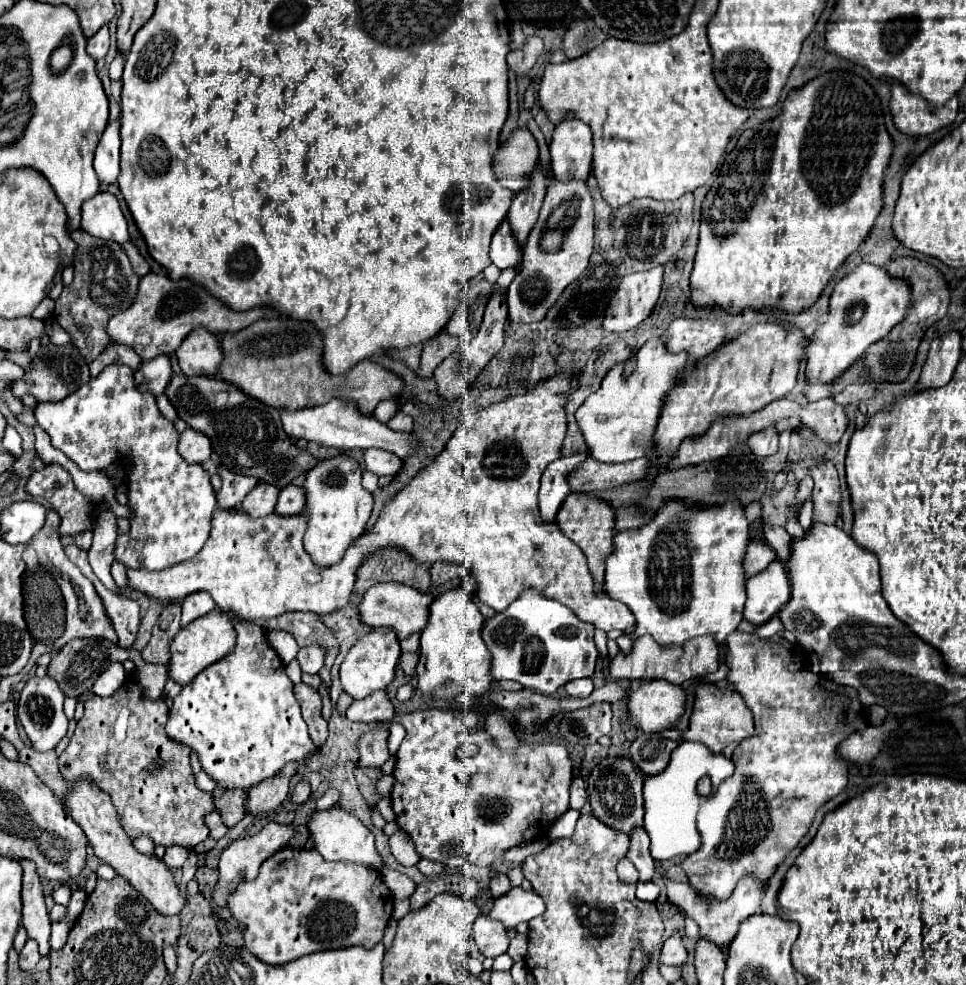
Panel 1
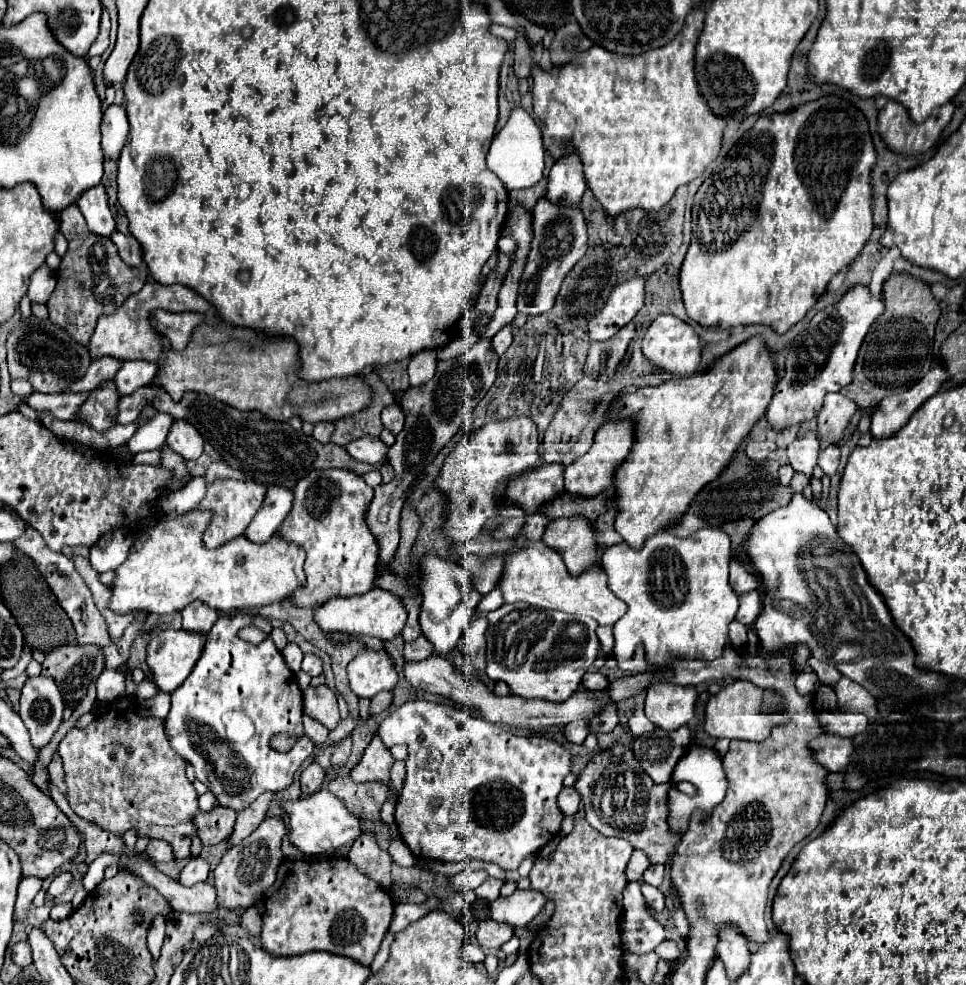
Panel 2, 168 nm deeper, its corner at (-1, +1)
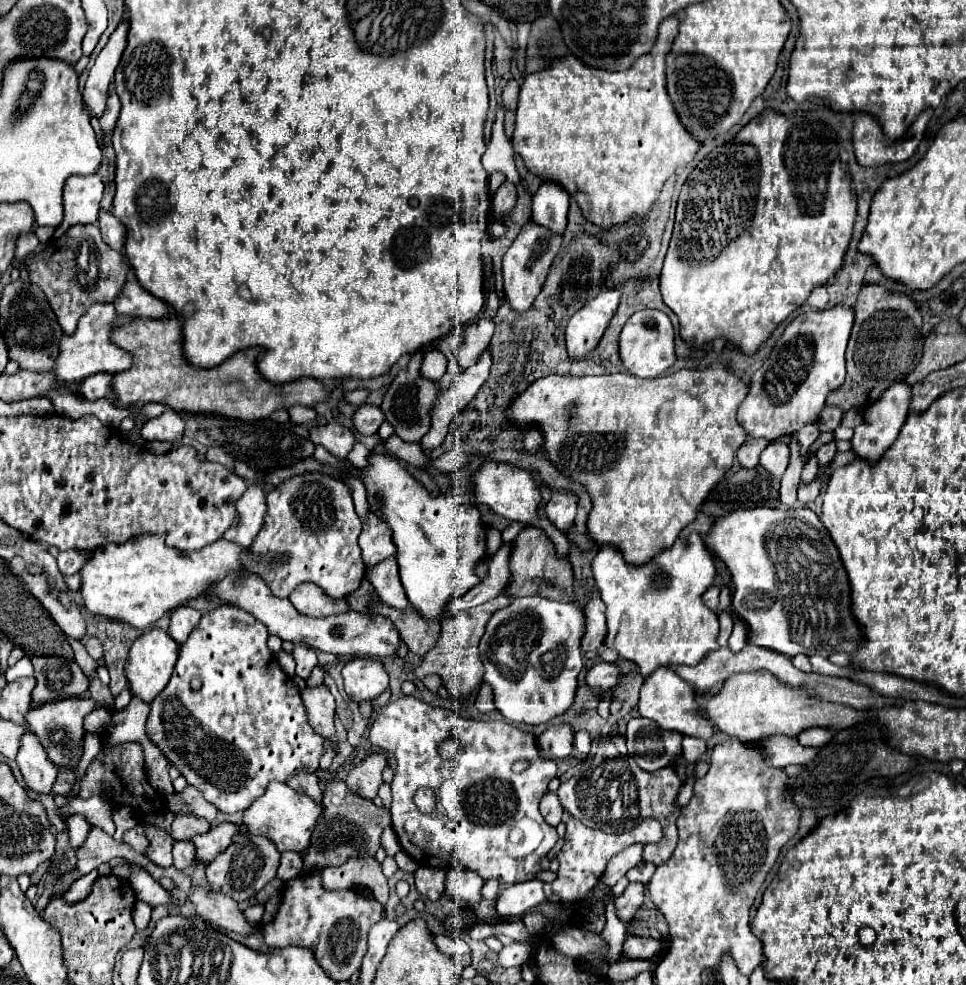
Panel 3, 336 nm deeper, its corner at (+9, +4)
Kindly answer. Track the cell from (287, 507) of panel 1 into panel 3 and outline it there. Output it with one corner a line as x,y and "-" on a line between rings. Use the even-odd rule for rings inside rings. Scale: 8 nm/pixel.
249,485
243,499
237,503
237,523
223,537
239,543
241,547
249,547
253,537
261,531
265,517
265,491
261,485

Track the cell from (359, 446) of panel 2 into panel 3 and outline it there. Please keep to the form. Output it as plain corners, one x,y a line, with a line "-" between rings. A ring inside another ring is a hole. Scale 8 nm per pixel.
327,423
323,429
313,427
311,429
311,439
313,439
315,445
321,443
331,455
341,457
341,459
351,453
351,449
357,441
355,435
349,429
345,429
341,425
333,425
333,423

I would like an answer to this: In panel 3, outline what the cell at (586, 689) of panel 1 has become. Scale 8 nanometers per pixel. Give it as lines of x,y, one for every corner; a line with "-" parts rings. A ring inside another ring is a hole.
597,663
589,669
587,673
587,685
591,687
591,691
595,691
597,695
603,695
607,691
611,691
617,685
619,679
619,669
613,663

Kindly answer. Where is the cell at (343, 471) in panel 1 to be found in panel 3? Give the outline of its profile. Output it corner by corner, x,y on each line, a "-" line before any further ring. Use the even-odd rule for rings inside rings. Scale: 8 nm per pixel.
307,471
283,481
281,485
277,485
273,491
267,493
265,523
249,549
259,555
265,555
265,563
281,553
291,555
289,561
281,567
269,567
269,565
261,567
263,569
261,579
267,583
267,587
275,597
289,597
301,583
315,583
333,599
341,599
353,593
361,585
361,579
365,577
365,565
361,561
361,549
357,545
359,533
361,533
361,519
355,513
351,489
343,481
333,479
321,471

